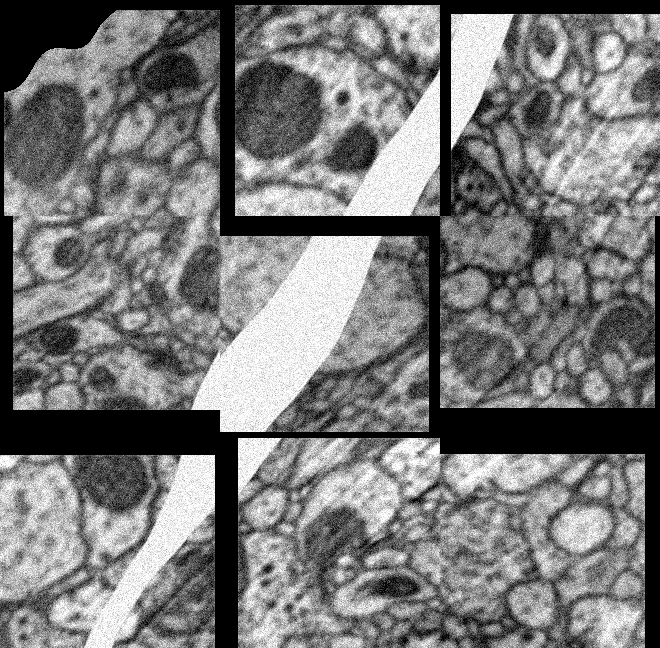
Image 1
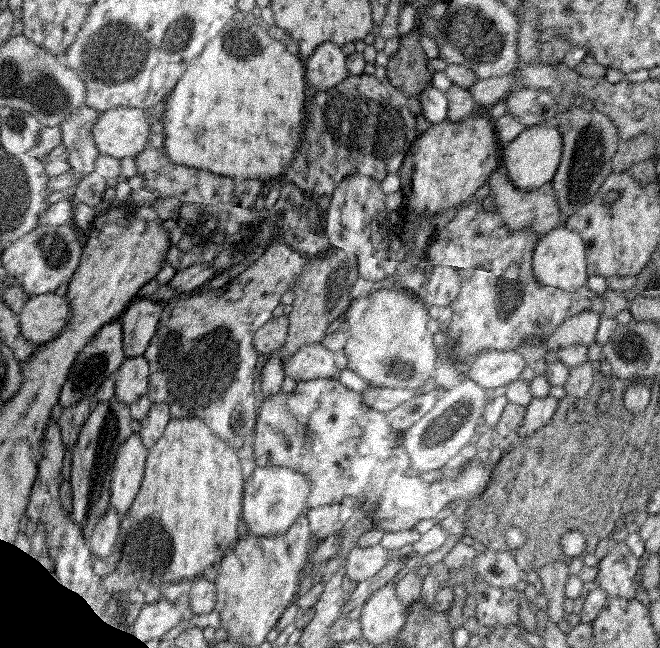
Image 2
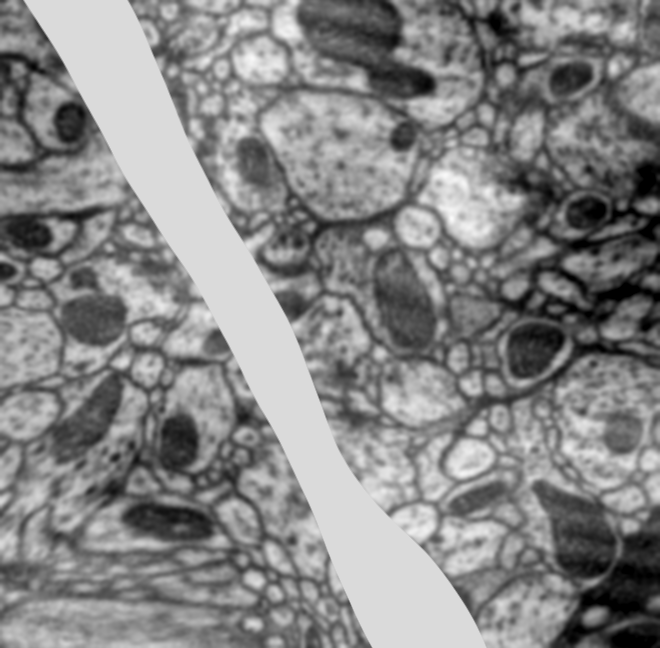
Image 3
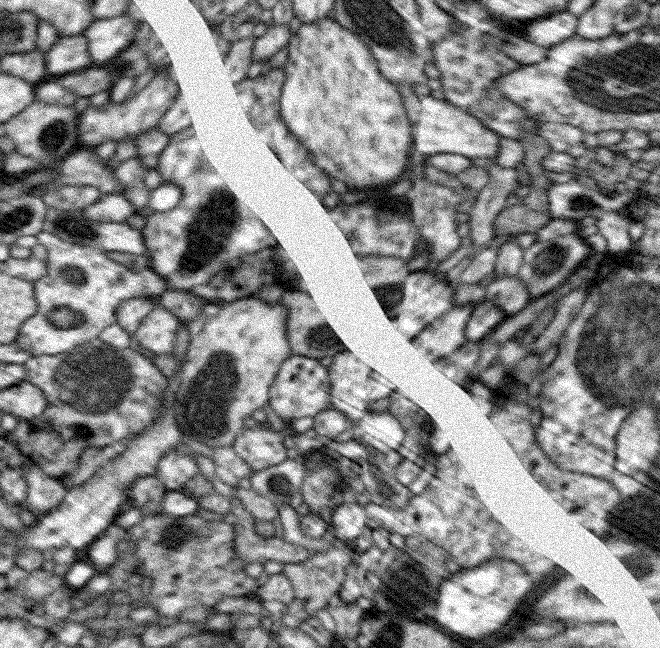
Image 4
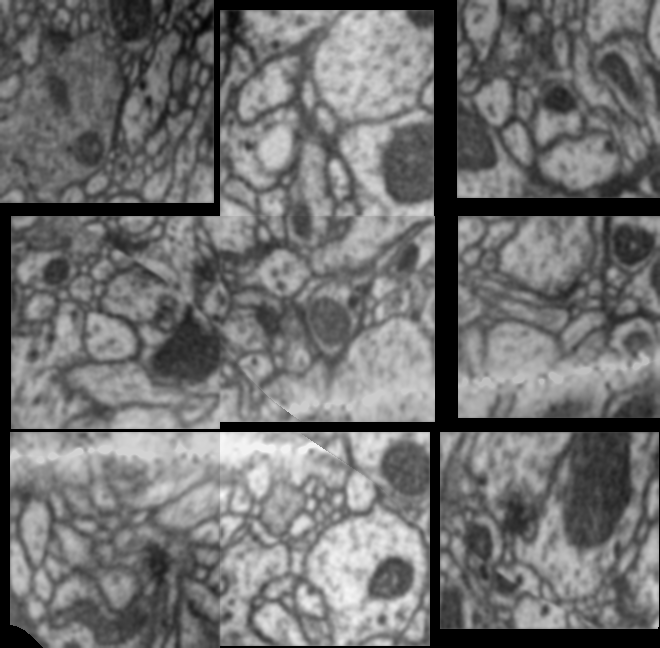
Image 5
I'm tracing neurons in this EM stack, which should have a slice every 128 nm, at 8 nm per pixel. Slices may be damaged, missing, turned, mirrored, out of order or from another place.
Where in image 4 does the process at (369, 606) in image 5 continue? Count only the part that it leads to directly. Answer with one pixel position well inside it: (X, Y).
(435, 126)

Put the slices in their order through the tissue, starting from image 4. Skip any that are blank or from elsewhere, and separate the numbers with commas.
4, 1, 3, 2, 5

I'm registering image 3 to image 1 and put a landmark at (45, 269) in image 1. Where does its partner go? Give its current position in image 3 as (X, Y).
(40, 144)

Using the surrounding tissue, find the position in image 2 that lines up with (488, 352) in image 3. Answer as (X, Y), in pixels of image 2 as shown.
(439, 77)

